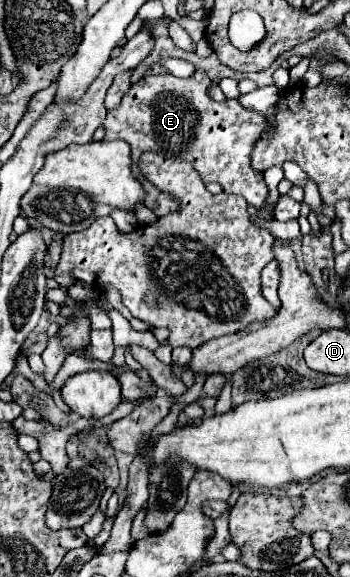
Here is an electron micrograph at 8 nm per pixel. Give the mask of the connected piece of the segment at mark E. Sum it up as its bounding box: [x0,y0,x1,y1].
[103,69,267,207]

